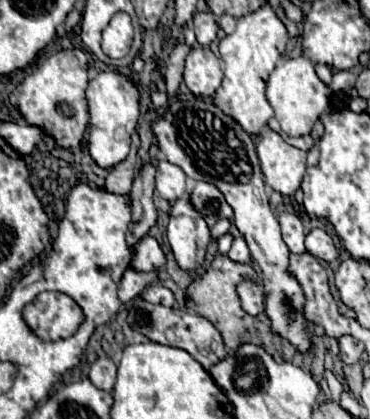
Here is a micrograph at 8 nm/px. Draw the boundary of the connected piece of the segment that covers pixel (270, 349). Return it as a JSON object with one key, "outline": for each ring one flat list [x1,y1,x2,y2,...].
{"outline":[[217,256,213,260,211,268,203,274,203,278,193,282,187,288,187,308,195,310,199,316,207,318,221,332,223,342,225,342,227,348,237,350,241,344,249,342,249,344,257,344,257,346,265,348,267,354,271,354,277,362,283,362,283,360,289,362,295,356,295,348,289,342,283,342,283,338,271,334,267,316,265,314,249,316,241,308,241,302,239,302,239,296,237,296,237,284,243,282,243,280,257,282,257,278,259,276,257,276,257,272,251,264,239,264,239,262,233,262,227,256]]}

